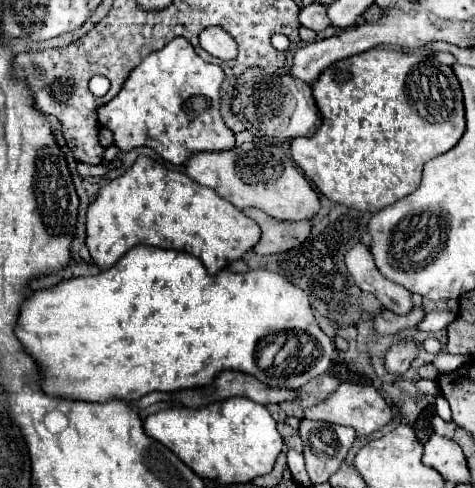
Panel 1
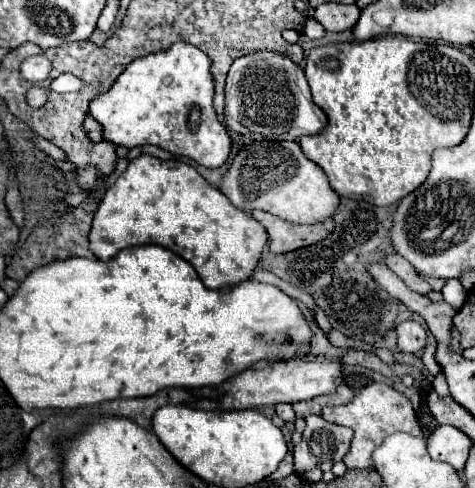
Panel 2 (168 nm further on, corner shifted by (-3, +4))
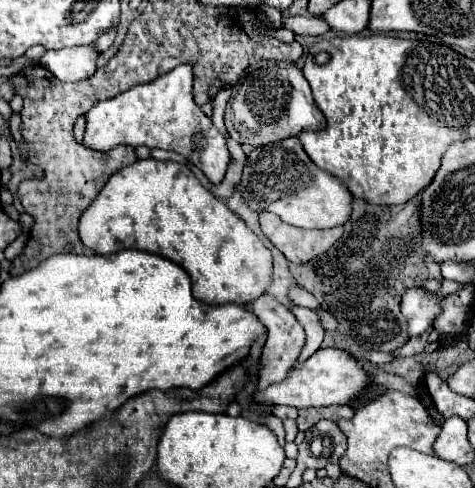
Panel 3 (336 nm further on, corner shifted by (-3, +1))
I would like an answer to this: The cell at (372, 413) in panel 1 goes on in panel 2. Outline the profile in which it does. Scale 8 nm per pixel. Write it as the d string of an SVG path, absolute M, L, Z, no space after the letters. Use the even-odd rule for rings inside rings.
M373 382L373 384L367 384L365 388L361 388L353 396L353 400L347 404L325 406L321 416L333 424L343 424L343 426L353 428L355 436L353 436L349 452L343 458L343 462L349 468L373 468L373 462L371 462L373 450L385 440L385 436L389 436L393 432L407 432L407 434L423 436L411 402L401 392L397 392L393 386L379 384L379 382Z

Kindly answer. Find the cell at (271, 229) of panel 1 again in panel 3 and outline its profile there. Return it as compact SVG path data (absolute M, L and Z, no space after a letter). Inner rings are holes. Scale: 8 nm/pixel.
M267 211L259 215L259 223L261 223L263 235L291 263L307 263L323 255L343 235L343 227L333 227L323 231L305 231L305 229L283 223L277 215Z

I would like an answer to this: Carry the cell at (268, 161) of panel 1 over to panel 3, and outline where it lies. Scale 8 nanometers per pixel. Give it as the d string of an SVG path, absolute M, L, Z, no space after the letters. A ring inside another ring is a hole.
M299 137L253 149L243 167L239 191L251 209L271 211L301 229L329 229L343 225L351 217L351 191L339 177L319 169L307 157Z

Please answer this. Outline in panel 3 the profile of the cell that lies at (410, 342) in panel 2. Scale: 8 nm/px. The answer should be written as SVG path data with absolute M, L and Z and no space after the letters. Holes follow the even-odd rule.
M411 287L401 297L401 313L407 317L409 323L409 335L421 335L425 333L435 317L441 313L443 297L427 291L425 287Z

